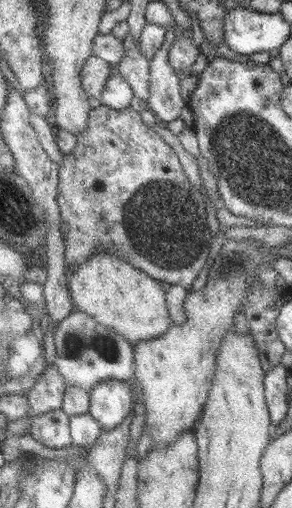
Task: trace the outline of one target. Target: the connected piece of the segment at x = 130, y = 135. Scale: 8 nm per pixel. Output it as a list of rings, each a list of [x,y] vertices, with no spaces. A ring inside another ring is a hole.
[[[103,103],[94,108],[90,112],[89,125],[86,130],[77,136],[78,146],[76,150],[68,155],[65,155],[64,162],[61,164],[60,182],[59,182],[59,195],[58,204],[61,208],[61,216],[66,223],[66,239],[65,244],[67,247],[66,258],[68,264],[76,263],[78,267],[86,264],[94,255],[98,253],[105,253],[116,255],[123,258],[127,263],[133,265],[133,267],[140,268],[147,275],[154,277],[161,282],[168,282],[169,284],[179,285],[188,289],[191,289],[192,283],[198,279],[198,275],[202,273],[202,269],[206,267],[208,263],[208,257],[210,257],[210,245],[212,245],[212,231],[208,227],[208,217],[206,217],[206,201],[204,201],[204,195],[198,187],[194,187],[186,173],[184,173],[184,167],[178,159],[178,155],[174,153],[174,149],[154,131],[151,127],[148,127],[144,121],[142,121],[142,115],[140,111],[127,107],[126,109],[118,110]]]

